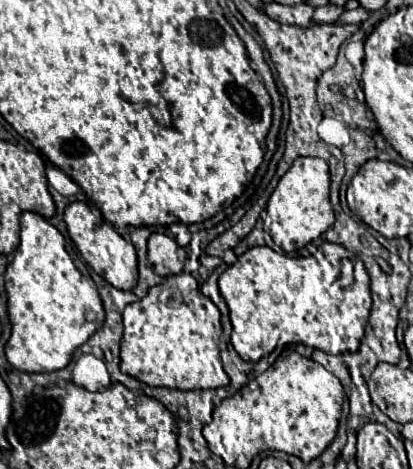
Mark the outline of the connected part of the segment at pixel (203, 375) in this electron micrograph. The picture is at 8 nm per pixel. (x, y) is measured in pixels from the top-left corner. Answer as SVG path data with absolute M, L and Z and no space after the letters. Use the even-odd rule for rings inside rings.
M190 274L166 278L164 284L150 288L142 300L126 306L120 370L148 386L166 386L178 390L228 386L230 378L220 360L220 334L220 310L200 292L198 282ZM174 288L180 294L178 300L172 296Z

